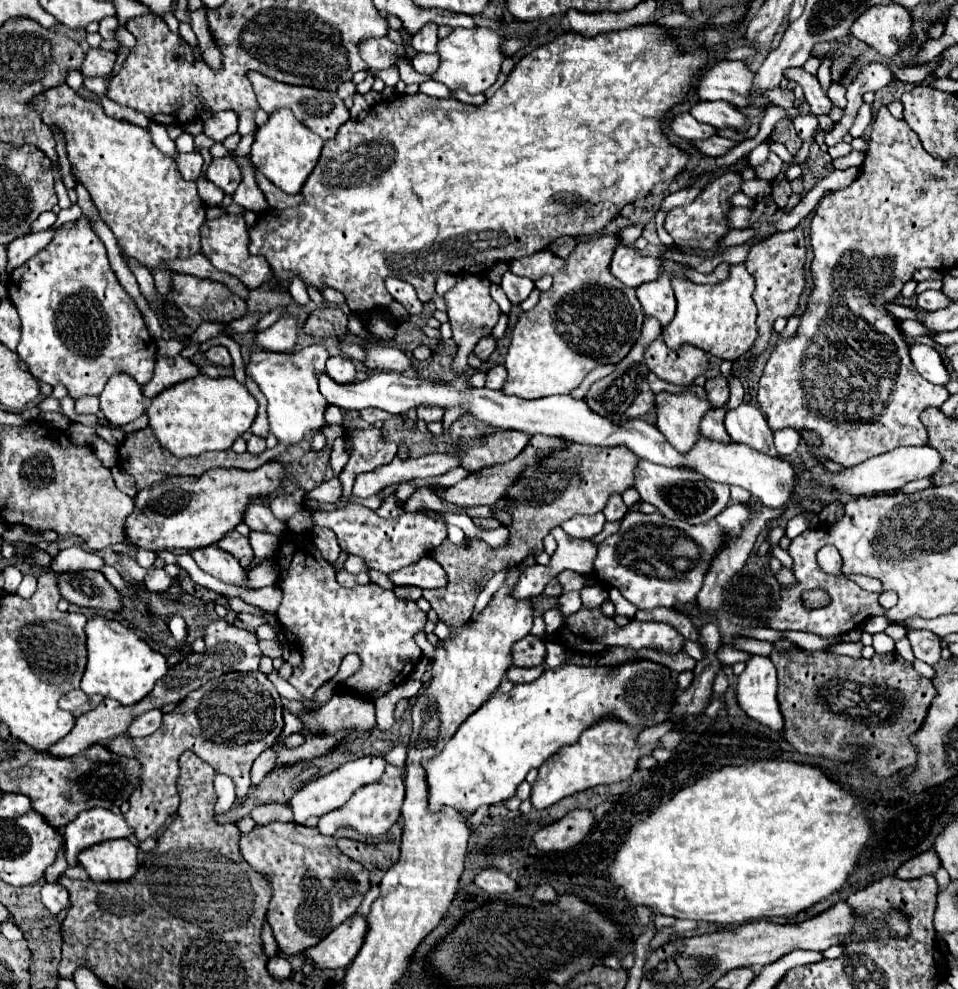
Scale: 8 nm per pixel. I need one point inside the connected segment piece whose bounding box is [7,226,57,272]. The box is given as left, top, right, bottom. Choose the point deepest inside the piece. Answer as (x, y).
(20, 250)

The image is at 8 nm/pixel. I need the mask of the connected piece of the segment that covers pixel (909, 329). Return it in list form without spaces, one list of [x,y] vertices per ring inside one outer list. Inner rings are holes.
[[[901,320],[901,332],[905,334],[907,340],[911,340],[915,336],[935,336],[935,332],[931,332],[917,320]]]

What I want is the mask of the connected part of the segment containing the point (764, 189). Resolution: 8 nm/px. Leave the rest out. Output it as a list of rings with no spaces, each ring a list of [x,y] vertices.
[[[760,179],[743,181],[741,190],[754,200],[770,195],[772,192],[770,182]]]

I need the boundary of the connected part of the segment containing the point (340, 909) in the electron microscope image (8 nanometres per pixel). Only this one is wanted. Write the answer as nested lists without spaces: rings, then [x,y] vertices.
[[[295,822],[257,826],[251,834],[241,836],[241,854],[255,870],[271,876],[273,898],[269,902],[267,922],[273,928],[279,950],[287,956],[301,954],[319,944],[337,924],[357,912],[363,896],[371,888],[369,872],[365,870],[365,866],[351,860],[349,856],[343,856],[335,846],[335,838],[321,834],[319,828],[307,828]]]

